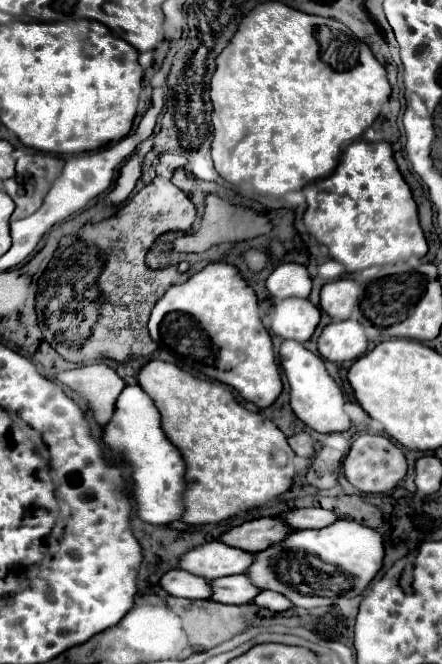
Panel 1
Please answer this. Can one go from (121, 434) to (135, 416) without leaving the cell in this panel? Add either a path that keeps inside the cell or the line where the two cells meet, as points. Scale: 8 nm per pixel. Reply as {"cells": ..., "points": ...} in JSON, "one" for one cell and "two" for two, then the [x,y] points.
{"cells":"one","points":[[131,429]]}

